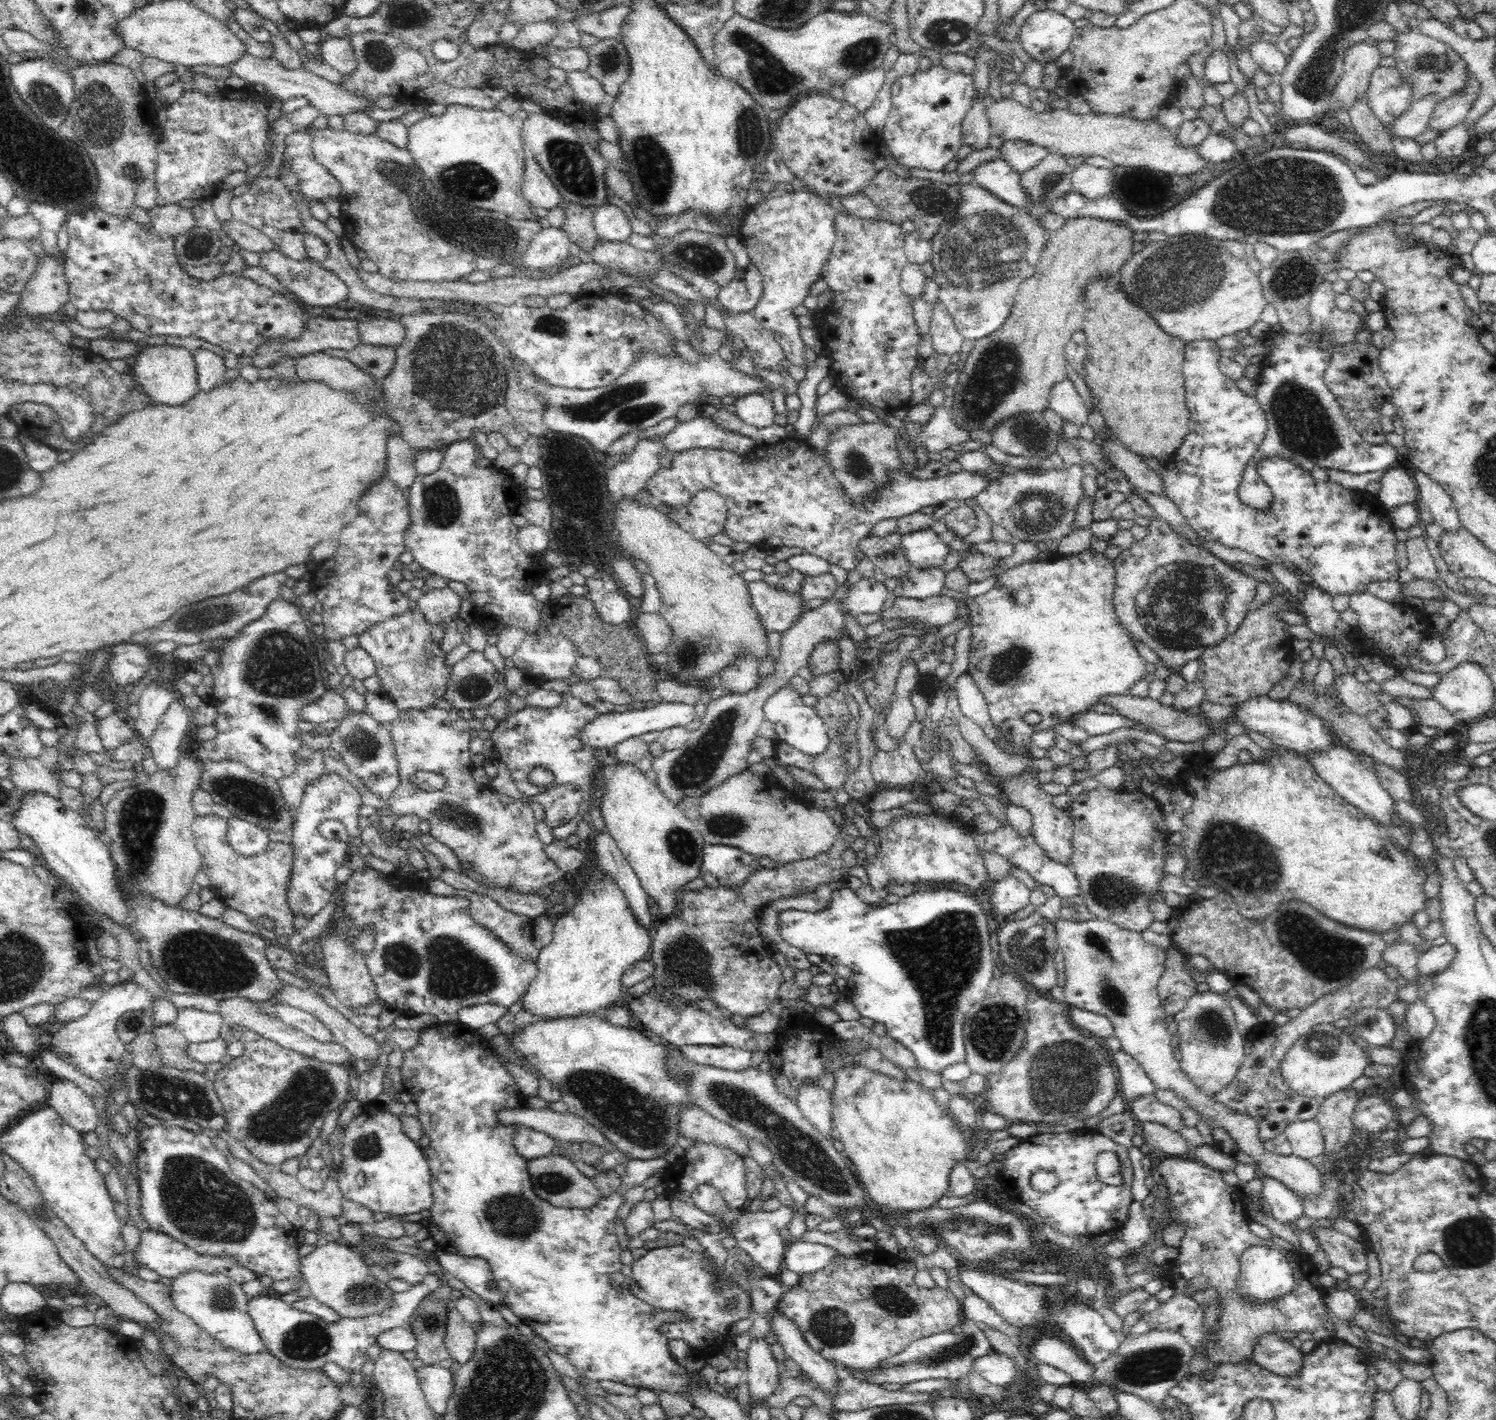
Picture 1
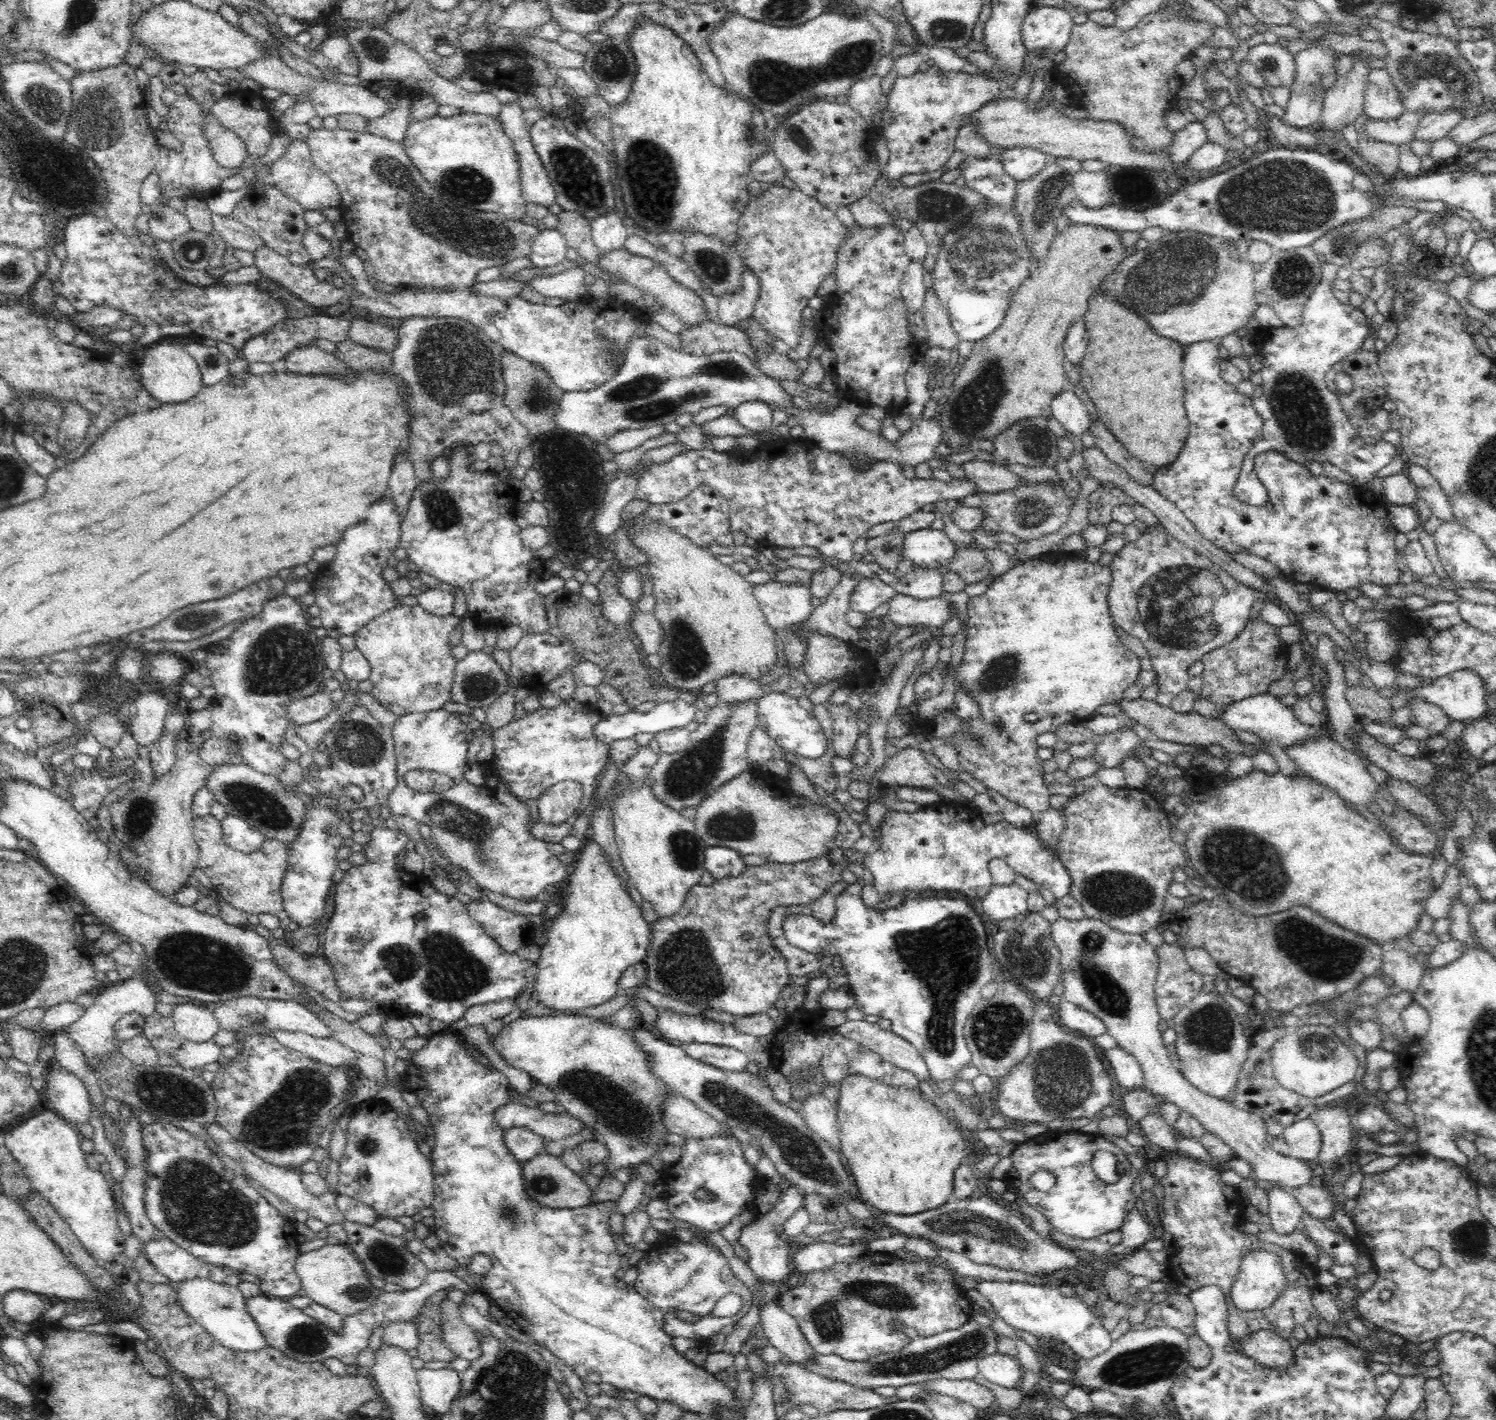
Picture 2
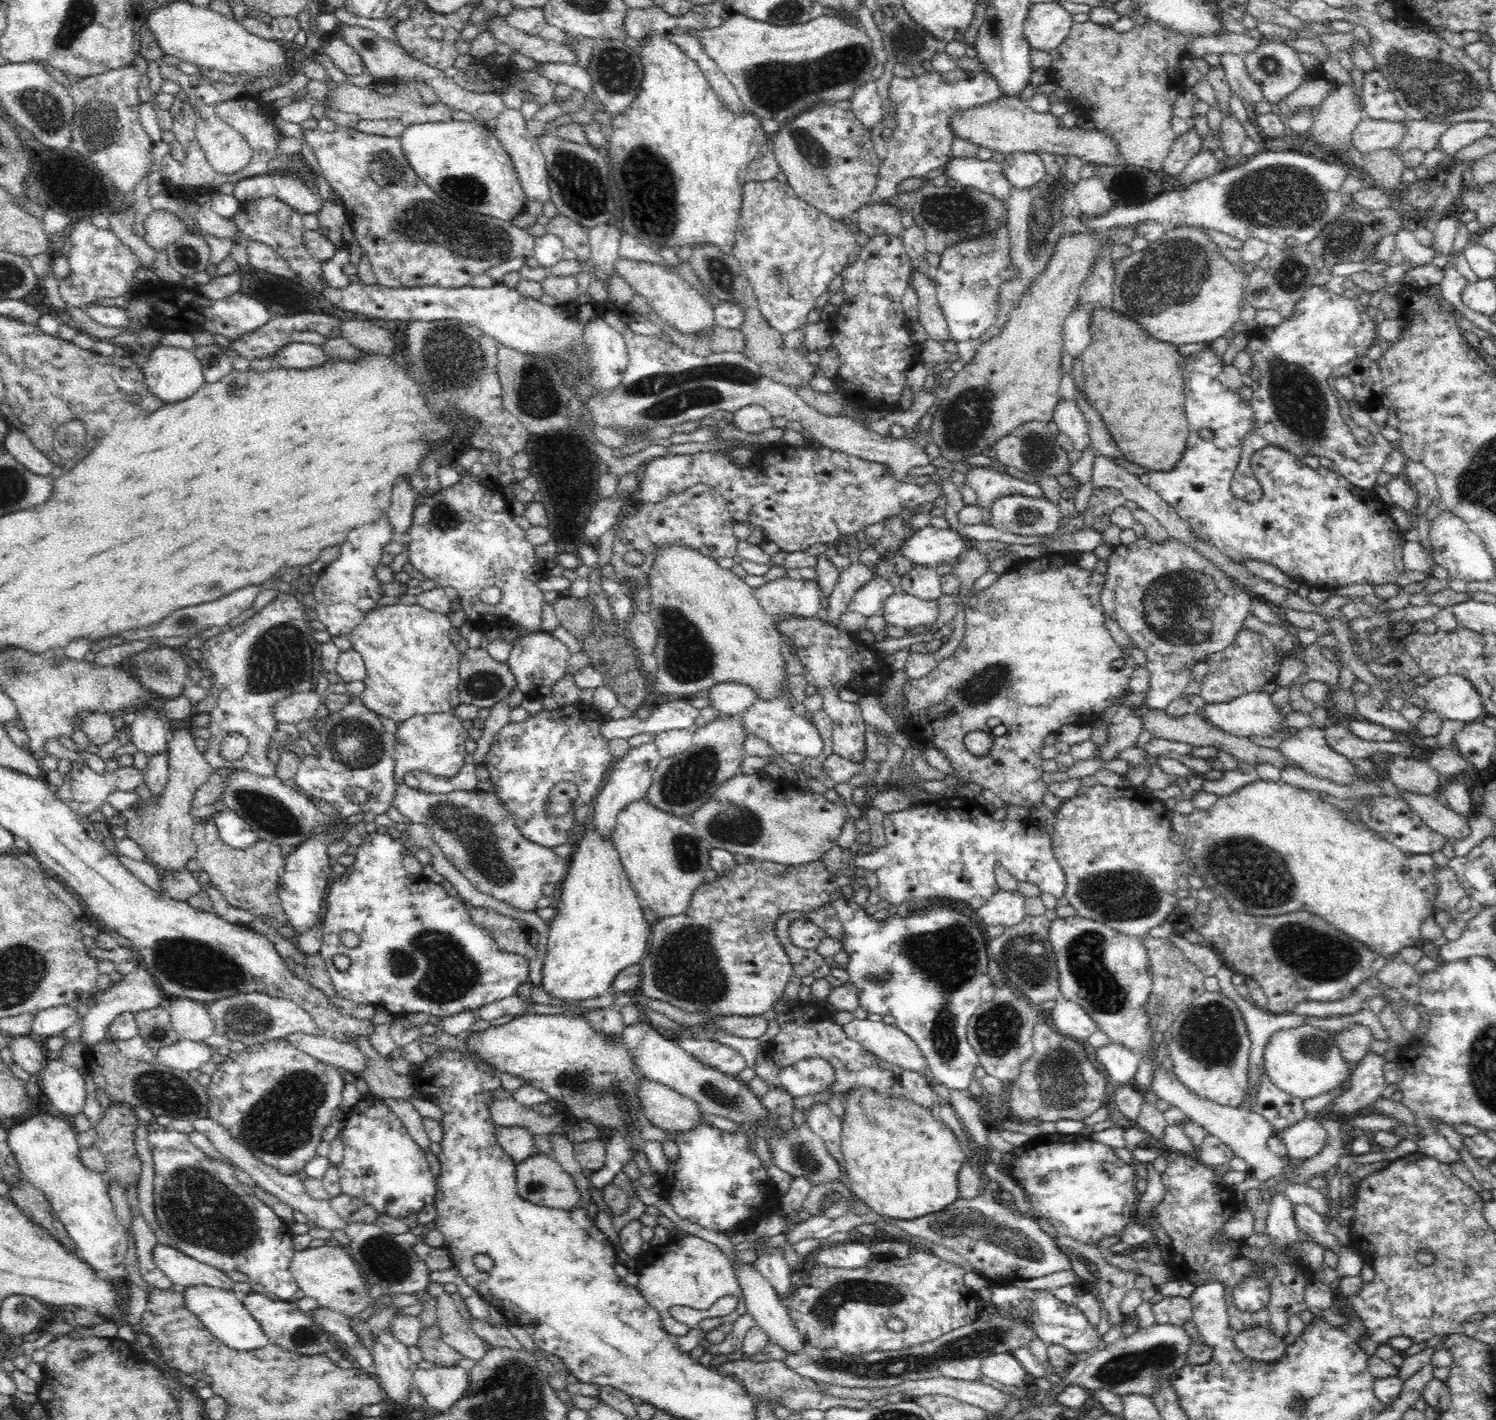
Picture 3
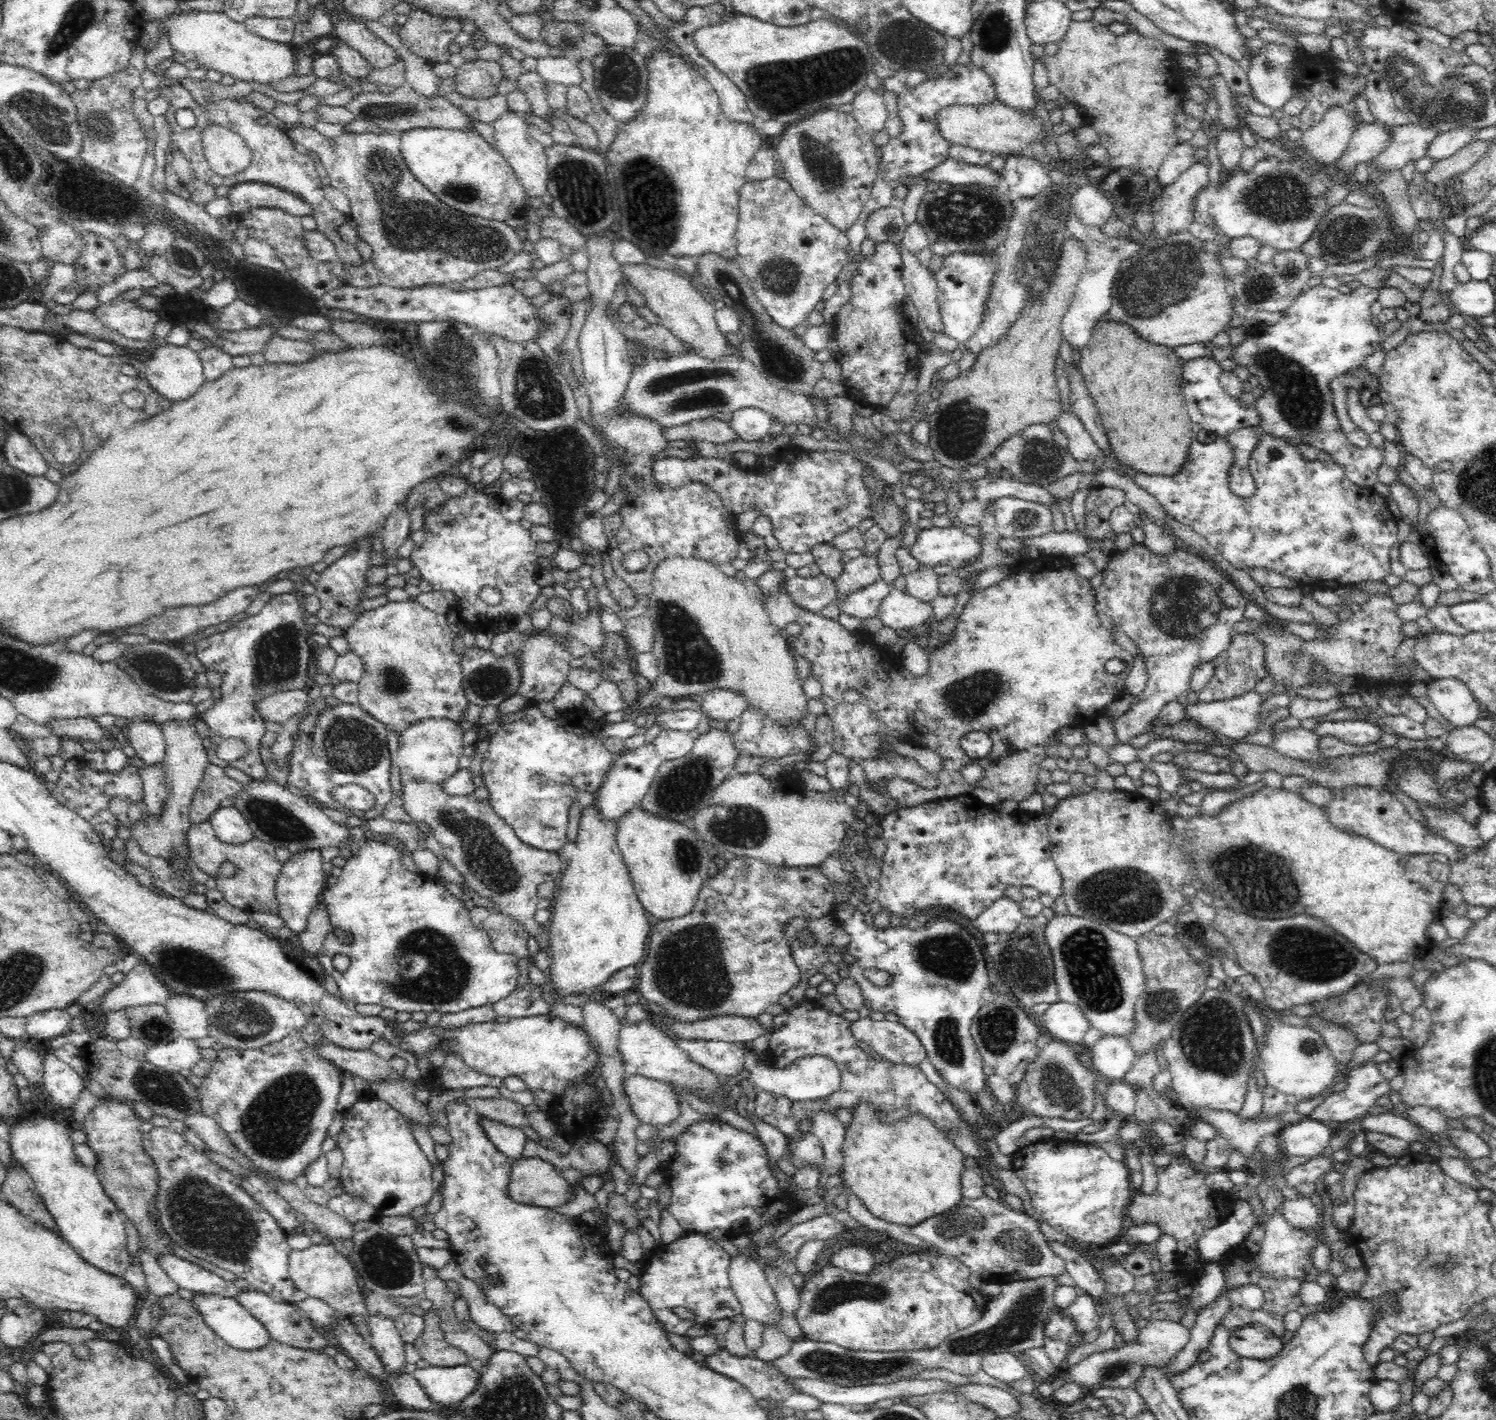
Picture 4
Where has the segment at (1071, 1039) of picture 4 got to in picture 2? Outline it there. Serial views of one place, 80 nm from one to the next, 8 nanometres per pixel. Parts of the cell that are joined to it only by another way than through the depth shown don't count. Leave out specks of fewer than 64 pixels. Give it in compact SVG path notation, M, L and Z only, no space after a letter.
M1061 1000L1057 1005L1058 1022L1068 1031L1088 1037L1093 1040L1100 1034L1106 1034L1106 1025L1096 1015L1085 1009Z

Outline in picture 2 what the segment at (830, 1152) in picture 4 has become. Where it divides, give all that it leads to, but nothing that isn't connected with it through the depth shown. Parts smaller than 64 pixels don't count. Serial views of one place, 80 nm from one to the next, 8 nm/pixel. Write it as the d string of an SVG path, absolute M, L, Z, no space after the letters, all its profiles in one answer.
M823 1093L808 1095L802 1100L799 1110L808 1126L818 1134L823 1141L840 1152L839 1122L835 1105Z

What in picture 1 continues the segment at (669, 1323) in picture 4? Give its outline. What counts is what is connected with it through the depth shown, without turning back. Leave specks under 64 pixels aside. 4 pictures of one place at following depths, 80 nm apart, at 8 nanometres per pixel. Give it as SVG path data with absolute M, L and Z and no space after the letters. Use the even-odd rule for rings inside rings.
M682 1243L648 1249L644 1256L634 1260L632 1263L631 1285L629 1286L631 1293L634 1294L636 1298L647 1302L650 1306L667 1311L676 1311L678 1314L686 1313L686 1315L688 1315L686 1320L678 1318L676 1322L661 1325L659 1330L662 1332L662 1335L666 1336L669 1340L683 1340L684 1342L688 1342L691 1352L697 1353L699 1356L701 1352L706 1352L708 1348L711 1348L712 1344L714 1344L718 1338L725 1339L729 1337L731 1324L737 1320L748 1317L751 1304L749 1293L735 1285L730 1275L725 1272L725 1276L729 1279L731 1285L731 1287L728 1287L728 1285L719 1278L716 1268L710 1272L706 1267L707 1264L703 1261L702 1253L690 1251L690 1249L684 1247ZM715 1276L720 1281L721 1293L717 1293L716 1289L714 1289L714 1285L712 1285L713 1280L716 1279ZM730 1300L737 1300L737 1305L731 1311L728 1311L726 1304L728 1304Z

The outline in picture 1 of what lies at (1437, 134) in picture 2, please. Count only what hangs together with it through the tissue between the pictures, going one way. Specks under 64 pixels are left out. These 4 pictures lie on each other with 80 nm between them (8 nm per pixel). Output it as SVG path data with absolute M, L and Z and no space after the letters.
M1470 72L1465 80L1465 89L1440 101L1432 110L1432 116L1430 116L1426 129L1434 128L1443 133L1462 122L1478 94L1480 94L1480 81Z

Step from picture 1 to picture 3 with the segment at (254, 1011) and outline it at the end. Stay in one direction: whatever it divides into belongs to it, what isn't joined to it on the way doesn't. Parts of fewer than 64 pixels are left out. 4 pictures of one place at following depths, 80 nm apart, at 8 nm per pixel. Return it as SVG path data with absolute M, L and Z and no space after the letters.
M301 1032L287 1034L285 1039L324 1064L337 1069L344 1068L344 1070L357 1073L359 1076L363 1074L365 1069L364 1053L350 1042L344 1042L326 1034L311 1035Z

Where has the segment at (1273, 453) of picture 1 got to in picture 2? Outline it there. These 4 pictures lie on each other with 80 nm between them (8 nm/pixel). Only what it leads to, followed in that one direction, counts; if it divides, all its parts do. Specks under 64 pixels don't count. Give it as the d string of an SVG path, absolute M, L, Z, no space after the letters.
M1320 282L1314 286L1312 294L1308 296L1302 309L1302 322L1296 328L1287 326L1263 328L1257 335L1255 346L1257 351L1254 363L1262 372L1262 384L1256 386L1258 398L1252 398L1255 412L1263 419L1264 425L1261 437L1253 443L1252 449L1244 458L1241 470L1234 484L1234 494L1238 500L1250 506L1262 506L1268 502L1268 489L1255 473L1255 459L1269 451L1280 452L1288 456L1288 459L1302 465L1307 462L1326 463L1338 466L1340 470L1347 472L1355 480L1355 484L1366 486L1384 466L1388 466L1394 456L1400 452L1398 446L1392 446L1382 440L1376 445L1370 445L1358 437L1354 426L1349 422L1347 415L1339 404L1339 398L1332 393L1325 382L1328 370L1352 354L1362 349L1364 339L1374 334L1370 321L1364 312L1350 303L1340 303L1332 293L1331 282Z

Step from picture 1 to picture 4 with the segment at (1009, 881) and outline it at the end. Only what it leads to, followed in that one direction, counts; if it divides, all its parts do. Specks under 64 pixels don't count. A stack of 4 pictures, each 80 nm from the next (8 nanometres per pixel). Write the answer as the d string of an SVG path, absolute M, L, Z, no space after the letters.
M1002 896L976 918L974 925L984 935L997 933L1000 936L1015 932L1024 918L1019 903Z

